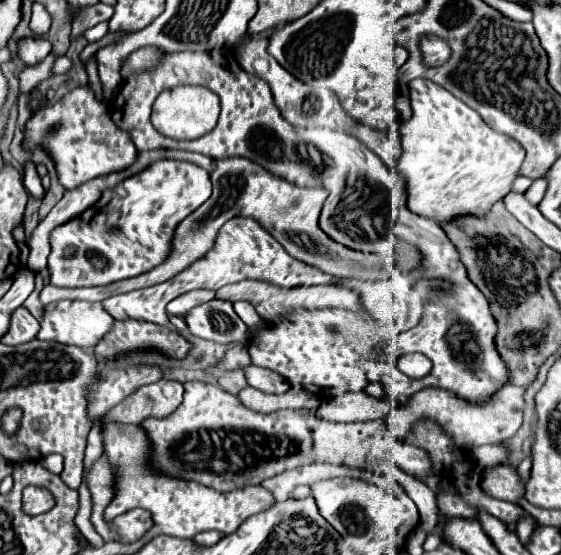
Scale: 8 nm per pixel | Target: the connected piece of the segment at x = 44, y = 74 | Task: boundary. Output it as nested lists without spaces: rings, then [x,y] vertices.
[[[47,56],[47,60],[43,60],[41,64],[35,64],[35,66],[29,66],[27,70],[21,72],[21,90],[25,94],[31,92],[31,88],[35,88],[41,80],[49,78],[51,76],[51,66],[53,66],[53,56]]]

